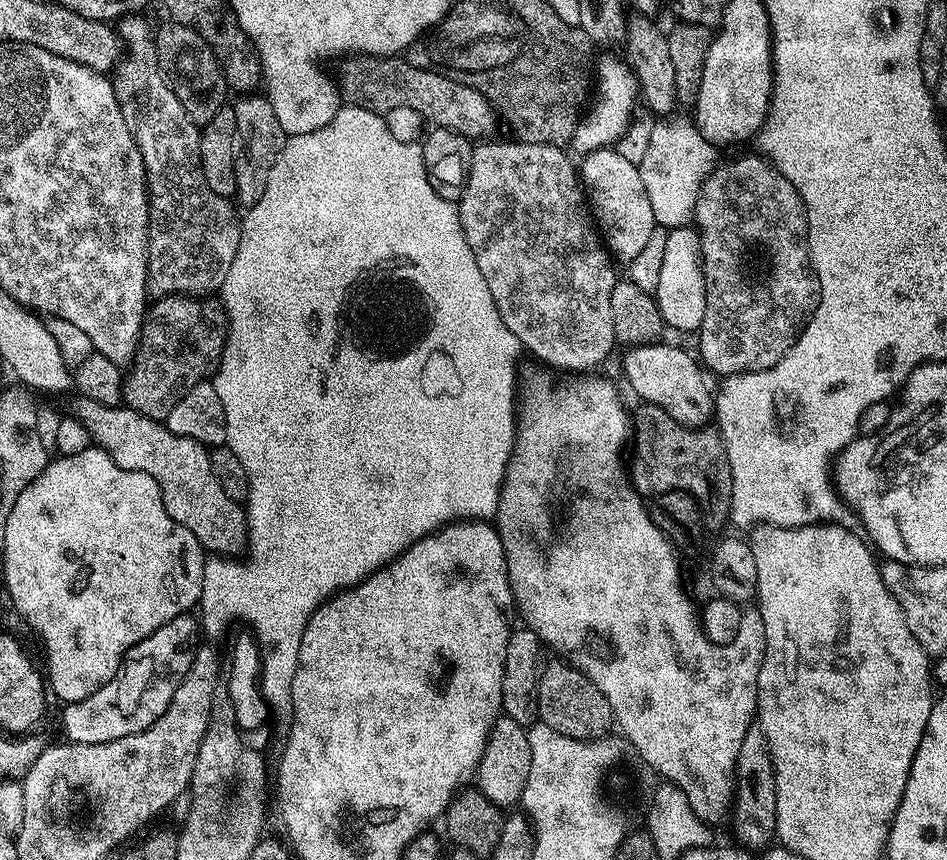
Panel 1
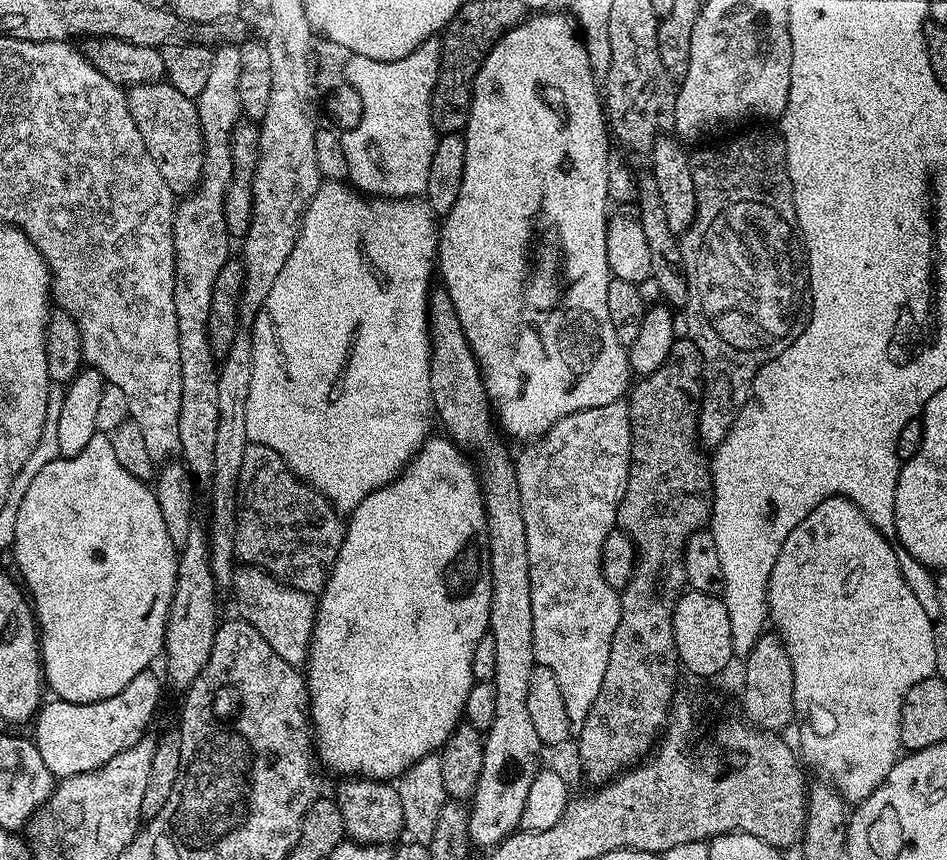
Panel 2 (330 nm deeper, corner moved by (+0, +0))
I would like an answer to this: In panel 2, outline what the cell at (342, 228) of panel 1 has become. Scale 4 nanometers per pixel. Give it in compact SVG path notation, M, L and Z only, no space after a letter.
M321 183L304 211L294 250L290 250L290 258L286 258L286 266L282 266L264 303L262 312L265 317L268 315L268 325L251 329L254 374L250 374L250 398L246 402L248 439L253 444L270 446L270 450L277 452L288 463L288 469L295 476L299 476L316 492L321 492L341 514L351 513L369 494L391 484L412 463L424 441L429 439L432 420L434 424L434 409L430 390L432 344L428 340L428 298L437 264L438 220L423 199L365 198L347 183Z

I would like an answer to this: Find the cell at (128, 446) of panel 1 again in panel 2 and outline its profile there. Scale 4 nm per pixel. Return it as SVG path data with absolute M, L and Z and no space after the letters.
M240 566L233 571L230 591L236 595L239 619L254 626L266 642L270 642L274 654L286 658L286 662L300 666L308 659L308 643L316 621L317 601L311 595L271 576L269 572L255 566Z

